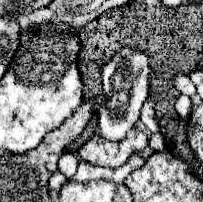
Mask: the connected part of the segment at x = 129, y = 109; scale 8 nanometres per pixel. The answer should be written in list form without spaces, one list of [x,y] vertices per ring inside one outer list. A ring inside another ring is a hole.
[[[121,49],[103,69],[101,69],[101,85],[105,101],[99,105],[99,125],[97,135],[105,141],[123,141],[125,135],[133,129],[133,125],[139,121],[139,111],[149,95],[149,65],[147,55],[133,51],[133,49]]]

